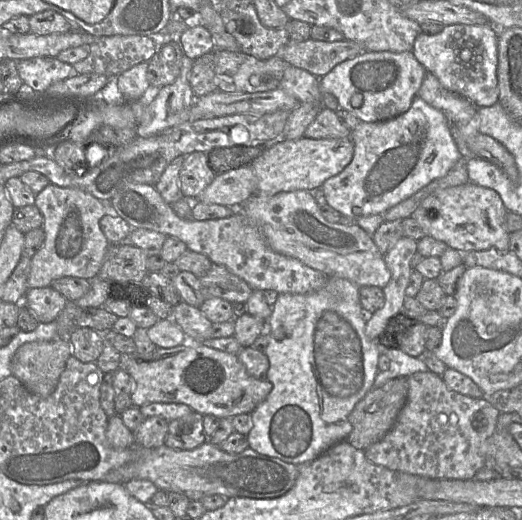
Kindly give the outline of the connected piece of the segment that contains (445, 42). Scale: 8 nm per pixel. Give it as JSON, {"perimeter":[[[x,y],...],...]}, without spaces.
{"perimeter":[[[448,25],[436,35],[420,33],[412,53],[416,60],[437,77],[447,90],[470,100],[477,108],[489,107],[498,102],[497,28],[485,25]]]}

